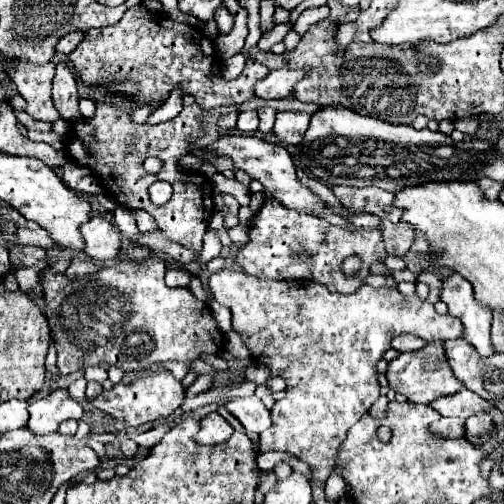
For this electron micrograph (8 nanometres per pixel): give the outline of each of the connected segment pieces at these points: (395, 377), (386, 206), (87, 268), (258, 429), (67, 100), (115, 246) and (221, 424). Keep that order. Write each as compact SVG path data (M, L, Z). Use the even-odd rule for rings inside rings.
M442 340L428 342L424 348L420 348L416 352L400 354L396 360L390 362L386 378L388 378L392 390L400 392L406 400L410 400L414 404L430 404L436 398L450 396L450 394L456 394L456 392L462 390L462 382L450 370Z
M332 186L332 192L340 200L342 206L362 210L368 214L376 214L390 222L400 222L404 214L402 208L394 206L394 194L382 188L366 186L366 188L348 188L348 186Z
M72 260L72 264L66 270L66 276L86 276L86 274L94 274L100 270L100 264L92 262L92 260Z
M250 396L250 398L234 398L234 400L226 402L226 408L228 408L228 412L232 416L236 416L240 420L240 424L250 434L262 434L266 428L272 426L270 410L256 396Z
M60 62L56 66L56 76L52 80L52 98L54 98L56 108L60 110L60 116L66 122L80 116L78 92L76 92L76 74L66 62Z
M94 216L80 226L80 234L84 236L84 252L92 260L104 262L116 258L120 250L120 234L110 220Z
M212 412L206 418L202 418L200 432L198 432L196 440L198 440L198 444L214 446L214 444L226 442L232 434L234 434L234 428L218 412Z

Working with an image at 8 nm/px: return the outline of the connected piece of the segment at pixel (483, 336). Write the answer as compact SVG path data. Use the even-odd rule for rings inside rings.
M452 274L444 280L440 300L444 300L448 304L450 314L464 324L462 338L468 340L482 358L492 356L496 352L490 342L492 310L476 302L472 284L460 274Z

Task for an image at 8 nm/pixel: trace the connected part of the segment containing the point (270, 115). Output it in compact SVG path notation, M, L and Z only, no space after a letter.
M264 106L264 108L258 108L258 116L260 116L260 130L262 130L262 132L270 132L272 126L274 126L276 110Z

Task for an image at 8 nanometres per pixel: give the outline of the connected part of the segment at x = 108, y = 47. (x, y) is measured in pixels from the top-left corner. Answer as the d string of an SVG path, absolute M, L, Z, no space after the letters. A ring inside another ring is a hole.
M142 4L128 8L118 24L88 30L84 40L78 44L78 48L74 52L70 52L70 62L88 86L94 86L94 84L106 86L106 88L110 88L110 92L128 94L138 104L152 104L154 108L158 108L168 98L170 90L176 84L182 86L184 94L192 94L194 98L198 98L198 104L206 110L210 110L214 106L224 106L224 104L240 104L240 102L254 98L256 82L260 82L270 72L266 66L256 64L254 60L248 60L244 72L234 82L226 82L220 74L214 45L204 36L202 30L192 28L188 24L174 22L172 18L166 18L166 14L154 14L154 12L146 10Z

